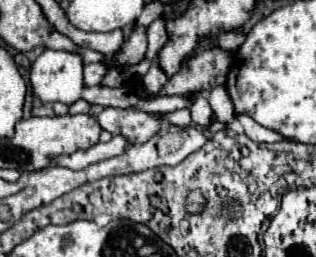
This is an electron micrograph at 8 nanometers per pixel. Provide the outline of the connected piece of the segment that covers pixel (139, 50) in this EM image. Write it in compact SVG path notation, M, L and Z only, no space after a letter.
M138 26L130 40L124 42L124 46L120 48L120 52L116 54L116 62L118 66L132 66L138 64L146 54L146 26Z

